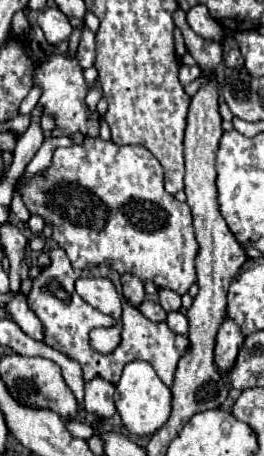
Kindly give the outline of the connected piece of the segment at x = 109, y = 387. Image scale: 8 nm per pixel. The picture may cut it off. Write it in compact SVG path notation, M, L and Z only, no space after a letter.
M93 378L85 382L85 398L83 398L83 408L91 414L97 414L101 418L109 418L115 414L115 404L113 404L113 392L115 386L107 380Z

